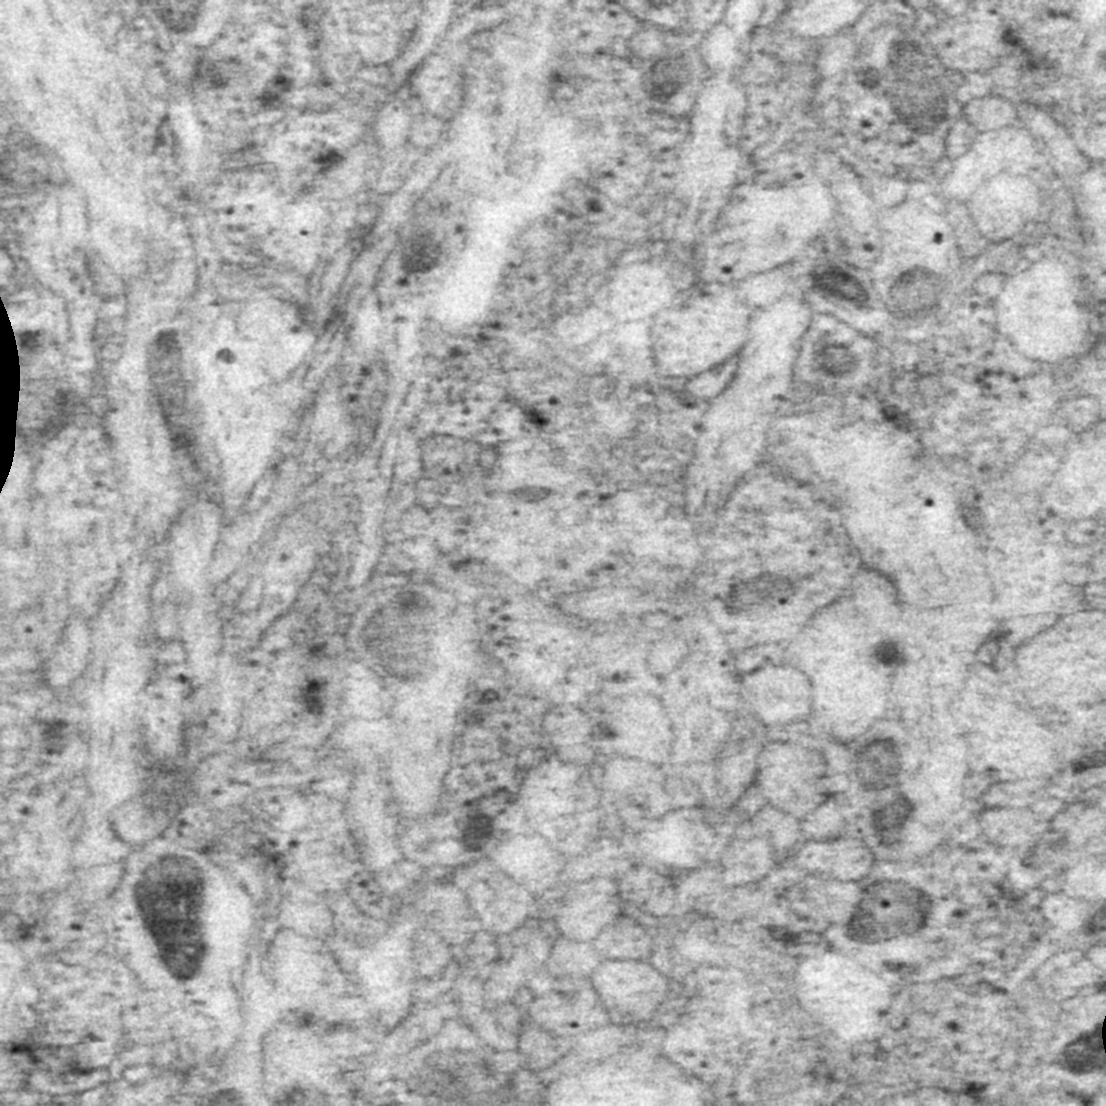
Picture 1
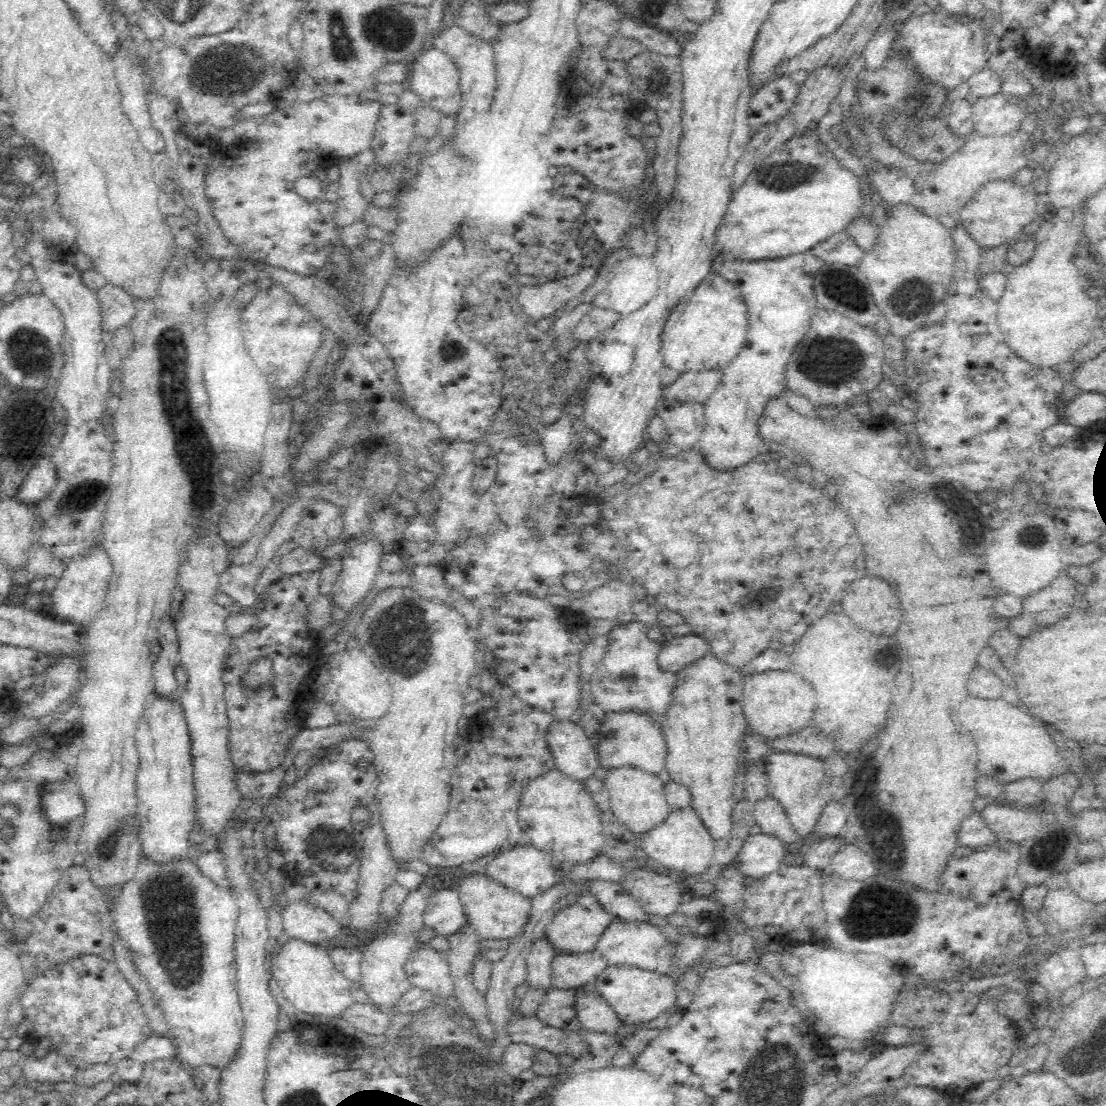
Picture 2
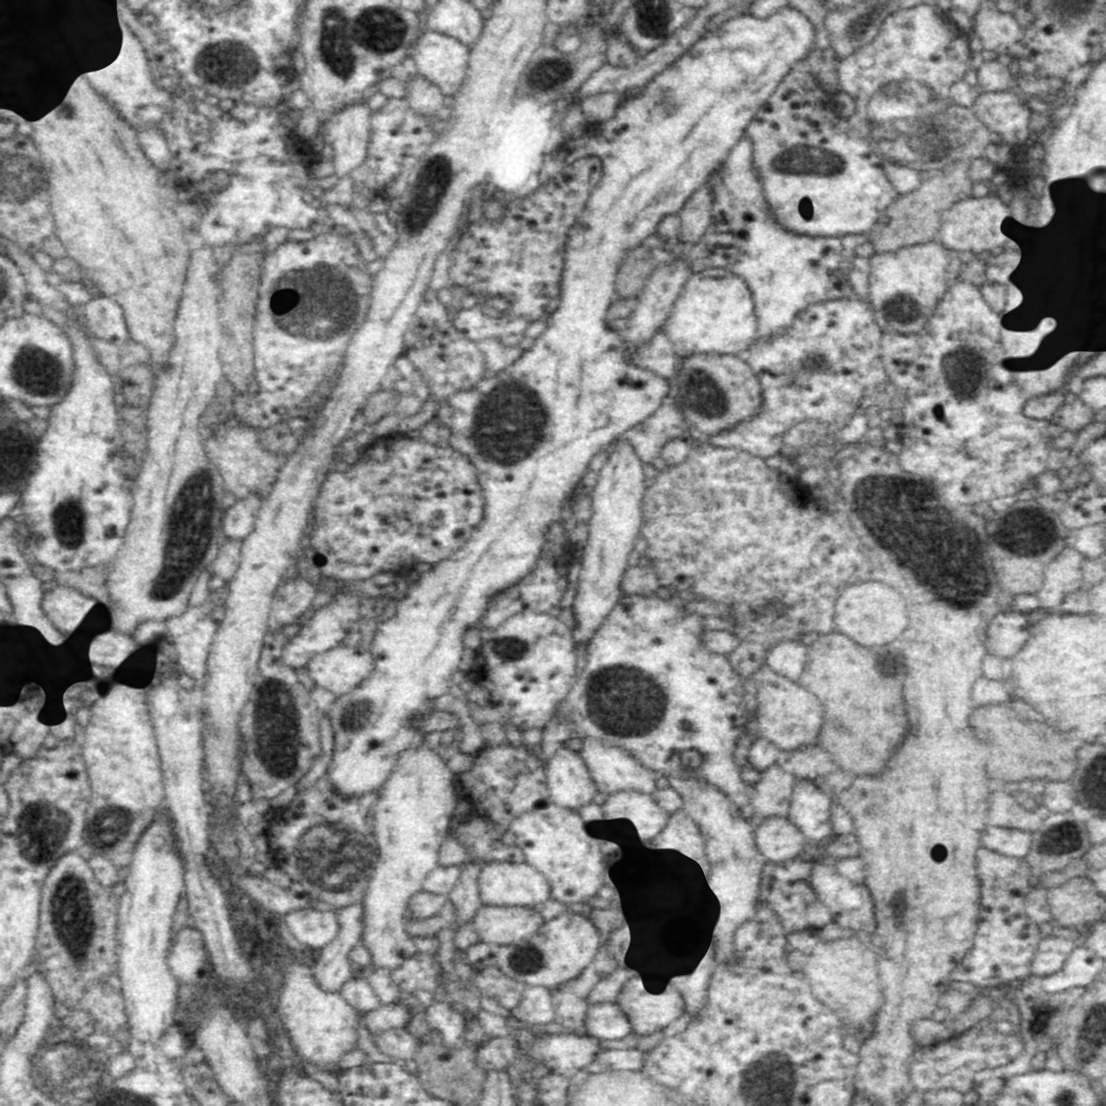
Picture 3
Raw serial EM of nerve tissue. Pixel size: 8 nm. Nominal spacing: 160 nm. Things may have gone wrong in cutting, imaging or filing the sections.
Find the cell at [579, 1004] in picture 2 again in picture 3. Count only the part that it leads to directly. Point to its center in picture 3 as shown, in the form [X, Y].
[606, 1021]

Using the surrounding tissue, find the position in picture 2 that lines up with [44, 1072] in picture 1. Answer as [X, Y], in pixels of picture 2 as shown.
[44, 1072]

